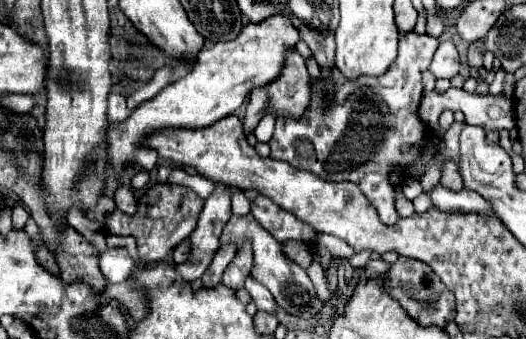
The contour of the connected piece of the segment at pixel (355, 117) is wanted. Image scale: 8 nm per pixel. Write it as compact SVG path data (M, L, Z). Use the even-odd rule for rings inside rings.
M413 31L401 35L397 59L377 79L361 77L349 83L341 79L341 73L337 69L333 69L335 99L325 97L329 107L323 109L321 95L313 85L313 99L309 111L305 113L305 119L277 119L275 133L269 139L271 157L287 161L297 169L313 171L321 179L357 183L361 191L369 195L369 201L375 205L381 221L387 225L397 223L399 213L393 205L395 189L389 183L387 171L391 165L411 165L413 159L421 155L425 135L429 135L427 127L417 117L417 107L423 95L421 73L429 67L437 45L439 41L435 37L415 35ZM295 141L309 141L313 153L309 157L299 155Z

